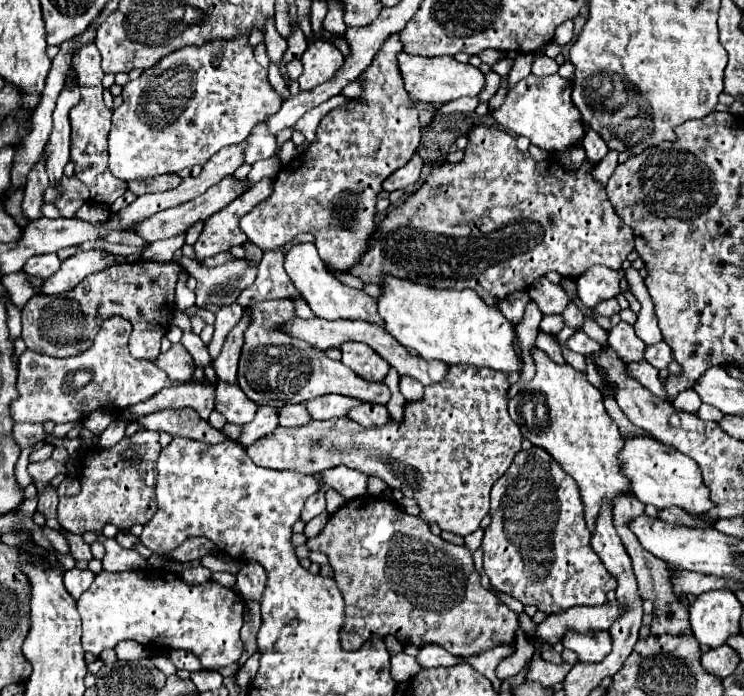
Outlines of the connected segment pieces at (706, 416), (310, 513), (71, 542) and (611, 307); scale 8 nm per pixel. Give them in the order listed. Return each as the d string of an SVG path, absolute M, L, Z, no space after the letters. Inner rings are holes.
M702 404L700 406L700 410L696 412L696 416L698 418L702 418L702 420L718 420L718 418L722 418L722 412L718 410L718 408L714 408L714 406L708 406L708 404Z
M322 488L322 490L316 492L310 500L306 500L306 506L304 506L302 514L300 514L300 520L302 520L302 522L308 522L308 520L312 520L314 516L322 514L324 510L326 510L326 500L324 500L324 488Z
M62 532L62 536L66 538L68 546L70 546L70 554L76 558L76 560L92 560L92 552L90 552L90 546L82 540L82 536L74 536L70 532Z
M610 298L610 300L606 300L606 302L600 302L600 304L594 308L594 312L602 314L602 316L612 316L612 314L618 314L618 312L620 312L620 306L618 306L616 298Z

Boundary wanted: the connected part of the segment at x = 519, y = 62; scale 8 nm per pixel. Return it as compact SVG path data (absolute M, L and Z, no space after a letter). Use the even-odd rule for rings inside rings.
M531 53L519 54L516 57L514 65L507 75L509 88L512 88L512 86L516 85L520 80L531 74L531 65L533 59L534 54Z

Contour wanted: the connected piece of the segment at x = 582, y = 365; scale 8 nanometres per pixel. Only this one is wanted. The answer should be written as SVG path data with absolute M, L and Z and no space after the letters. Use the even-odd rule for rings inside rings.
M562 348L562 354L564 354L564 360L574 366L578 372L586 372L586 358L582 354L574 354L572 350L568 348Z

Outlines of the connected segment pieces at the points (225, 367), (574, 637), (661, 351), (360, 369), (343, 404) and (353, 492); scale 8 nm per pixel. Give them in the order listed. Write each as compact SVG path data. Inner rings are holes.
M246 308L240 322L228 332L226 342L224 342L224 346L220 350L220 356L212 362L218 378L228 382L228 384L236 384L238 358L240 358L240 350L242 350L242 342L244 342L244 330L246 330L248 324L250 324L250 312Z
M566 632L564 636L564 648L570 648L578 654L580 662L602 662L610 654L610 634L608 632Z
M662 340L662 342L658 342L658 344L646 346L646 350L644 350L644 360L646 360L648 364L652 364L654 368L662 370L662 368L666 368L674 358L672 358L672 354L670 354L670 346Z
M348 342L340 348L342 364L346 364L354 374L368 382L382 382L390 370L388 362L384 362L370 346L360 342Z
M326 394L322 398L312 398L310 402L304 402L306 412L314 420L328 420L328 418L346 416L346 412L350 408L360 406L360 404L364 404L364 402L354 400L354 398L346 398L346 396L338 396L338 394Z
M336 466L336 468L326 470L322 474L322 480L326 486L340 492L348 502L368 494L368 490L366 490L368 488L368 476L358 472L358 470L346 468L346 466Z

